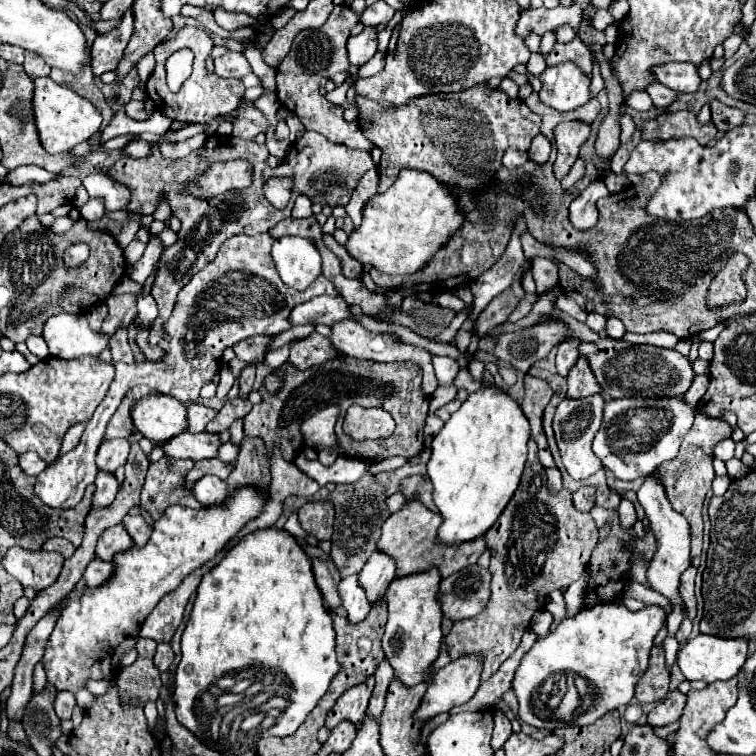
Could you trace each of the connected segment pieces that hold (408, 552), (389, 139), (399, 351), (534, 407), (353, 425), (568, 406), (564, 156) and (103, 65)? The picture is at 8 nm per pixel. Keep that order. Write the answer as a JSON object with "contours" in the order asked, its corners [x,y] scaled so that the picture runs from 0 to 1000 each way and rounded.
{"contours":[[[[544,664],[512,685],[512,690],[507,693],[507,701],[504,701],[504,712],[499,717],[499,728],[507,733],[515,733],[525,743],[525,762],[522,765],[552,759],[552,757],[565,757],[570,751],[578,751],[583,757],[583,765],[591,765],[591,762],[612,754],[615,749],[628,746],[631,738],[642,730],[642,712],[639,709],[628,712],[628,717],[615,717],[602,725],[575,717],[578,698],[583,690],[586,688],[581,680],[565,675],[554,664]]],[[[644,108],[634,114],[623,114],[623,119],[610,119],[607,124],[565,124],[565,130],[552,130],[544,140],[530,140],[528,146],[512,146],[512,140],[501,140],[501,135],[488,130],[472,130],[475,143],[475,169],[499,196],[504,196],[504,238],[501,257],[509,254],[533,222],[562,225],[573,230],[581,241],[604,243],[610,251],[620,257],[634,254],[642,243],[655,233],[657,222],[663,222],[663,206],[671,196],[684,196],[687,201],[697,201],[708,177],[713,177],[716,156],[697,143],[689,130],[673,130],[668,122],[657,116],[647,116]]],[[[470,423],[446,426],[438,437],[440,439],[435,450],[440,452],[440,458],[464,474],[496,479],[536,479],[538,474],[546,476],[546,463],[538,466],[533,460],[533,452],[515,447],[515,442],[488,439]]],[[[694,495],[694,526],[692,526],[689,540],[692,540],[694,553],[702,558],[702,579],[713,590],[713,611],[718,616],[726,616],[726,619],[734,616],[734,611],[729,606],[726,590],[724,590],[724,582],[721,582],[716,553],[718,553],[718,540],[726,534],[729,524],[731,524],[731,516],[726,513],[724,505]]],[[[464,537],[456,548],[454,571],[467,582],[485,579],[512,579],[522,569],[522,556],[515,553],[515,545],[501,540],[478,540]]],[[[787,521],[787,524],[779,524],[779,526],[766,526],[766,529],[747,526],[737,537],[737,545],[734,545],[734,553],[731,553],[731,571],[734,571],[737,590],[739,590],[742,611],[750,622],[750,627],[758,635],[774,635],[782,627],[787,627],[790,622],[795,622],[795,611],[782,595],[784,577],[792,569],[795,545],[798,545],[798,524],[795,521]]],[[[742,161],[734,169],[734,188],[737,188],[737,209],[731,214],[734,235],[745,238],[758,214],[763,212],[766,193],[779,183],[779,164],[771,161]]],[[[173,11],[165,16],[160,34],[144,45],[131,45],[120,63],[120,90],[126,101],[134,101],[142,93],[152,93],[155,82],[163,74],[163,66],[173,50],[176,17]]]]}

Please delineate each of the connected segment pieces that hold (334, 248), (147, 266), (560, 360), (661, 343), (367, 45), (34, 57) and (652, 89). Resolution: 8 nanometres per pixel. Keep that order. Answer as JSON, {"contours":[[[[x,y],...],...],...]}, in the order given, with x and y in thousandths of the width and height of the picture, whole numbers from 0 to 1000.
{"contours":[[[[427,312],[427,320],[430,320],[430,325],[433,325],[433,328],[451,344],[454,362],[456,362],[459,368],[475,368],[475,362],[480,360],[480,352],[478,352],[470,341],[464,341],[464,339],[456,333],[456,328],[448,325],[448,323],[443,320],[440,312]]],[[[208,312],[200,315],[197,323],[194,323],[194,331],[192,331],[192,336],[189,336],[189,341],[187,341],[184,347],[173,349],[176,357],[173,357],[173,362],[171,362],[171,370],[189,376],[189,373],[200,365],[200,360],[205,357],[205,349],[208,349],[208,344],[210,344],[210,339],[213,339],[213,331],[216,331],[216,325],[213,325],[210,315],[208,315]]],[[[745,452],[745,455],[739,455],[739,466],[737,466],[737,474],[734,474],[737,495],[750,497],[755,484],[761,484],[763,458],[766,458],[766,452]]],[[[866,439],[866,442],[827,442],[827,450],[832,455],[861,455],[861,458],[872,458],[872,460],[893,460],[896,447],[890,447],[890,442],[885,439]]],[[[480,37],[478,45],[462,50],[459,66],[462,66],[462,82],[470,90],[480,87],[499,69],[499,42],[493,37]]],[[[41,69],[33,71],[30,90],[36,93],[36,98],[38,98],[41,103],[49,103],[49,101],[65,101],[65,95],[67,95],[67,90],[57,82],[57,77],[52,77],[52,71],[41,71]]],[[[862,108],[854,116],[854,122],[858,124],[865,140],[880,148],[884,139],[897,130],[901,122],[893,122],[872,108]]]]}

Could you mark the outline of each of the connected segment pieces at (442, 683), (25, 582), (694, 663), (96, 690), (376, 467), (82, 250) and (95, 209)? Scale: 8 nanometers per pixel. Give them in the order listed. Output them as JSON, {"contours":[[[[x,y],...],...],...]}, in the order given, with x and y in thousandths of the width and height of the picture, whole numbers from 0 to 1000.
{"contours":[[[[615,865],[573,892],[567,913],[549,942],[552,952],[567,952],[599,934],[615,931],[634,910],[639,870],[636,865]]],[[[17,722],[15,728],[9,728],[9,733],[4,735],[4,751],[20,765],[25,767],[25,772],[30,778],[46,778],[60,780],[62,775],[67,775],[81,751],[83,751],[86,738],[75,730],[41,730],[41,728],[30,728]]],[[[925,839],[922,844],[914,844],[896,862],[896,881],[911,902],[914,899],[933,899],[940,905],[948,899],[964,899],[978,892],[985,873],[988,873],[988,847],[985,844],[959,847],[959,844],[948,844],[948,841]]],[[[118,899],[114,911],[126,919],[136,919],[142,913],[149,907],[151,902],[142,902],[138,899]]],[[[522,603],[508,607],[503,612],[492,614],[488,623],[495,628],[500,628],[503,624],[507,623],[517,623],[517,620],[525,620],[533,616],[537,611],[537,606]]],[[[111,321],[94,324],[83,336],[83,347],[89,354],[107,352],[118,340],[118,327]]],[[[118,262],[110,272],[102,275],[107,288],[123,294],[123,291],[131,291],[136,283],[139,283],[139,270],[136,270],[136,262]]]]}

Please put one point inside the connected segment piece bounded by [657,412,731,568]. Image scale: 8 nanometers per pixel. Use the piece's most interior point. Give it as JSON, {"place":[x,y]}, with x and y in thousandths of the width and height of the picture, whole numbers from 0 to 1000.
{"place":[909,632]}

